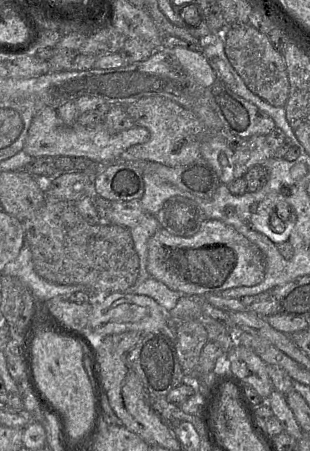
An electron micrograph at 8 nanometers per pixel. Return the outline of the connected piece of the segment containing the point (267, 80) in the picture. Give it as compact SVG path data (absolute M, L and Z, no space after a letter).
M250 24L228 26L222 34L226 56L231 65L254 94L276 107L285 107L289 96L289 79L283 55L271 43L268 35L258 31Z

